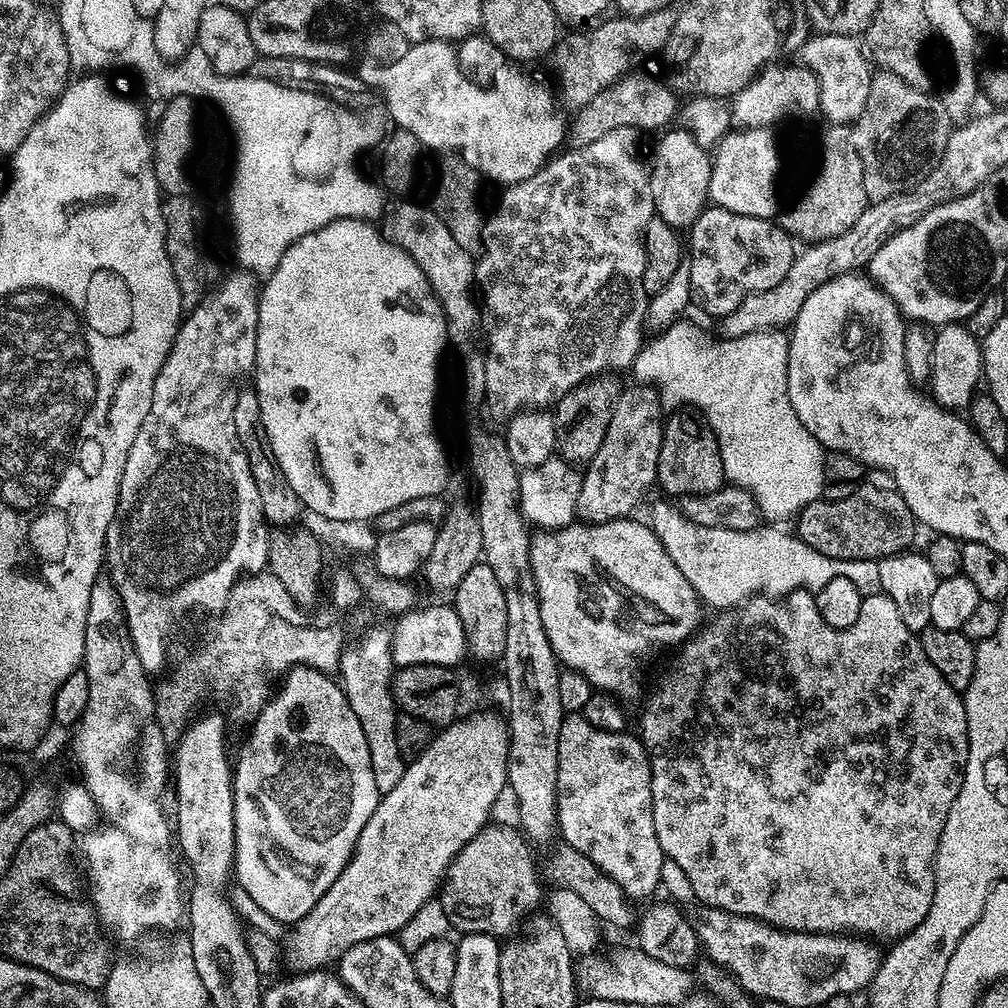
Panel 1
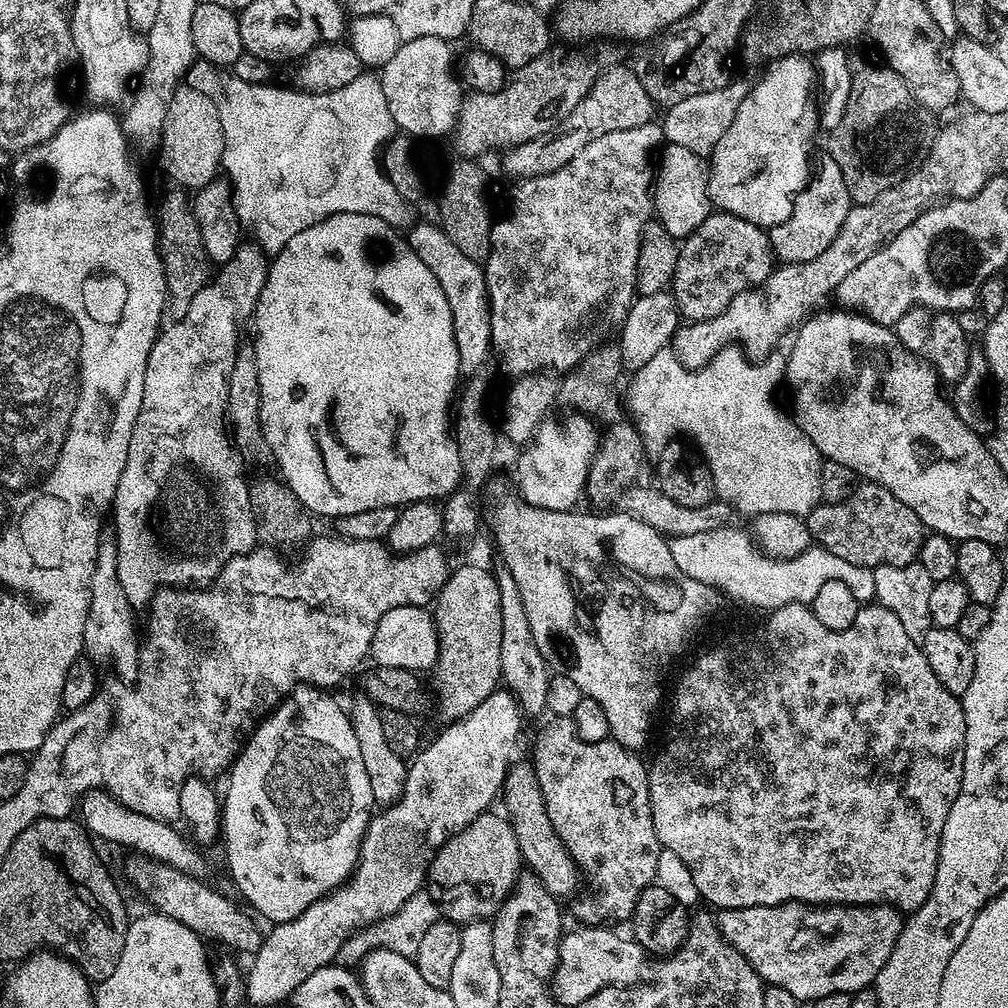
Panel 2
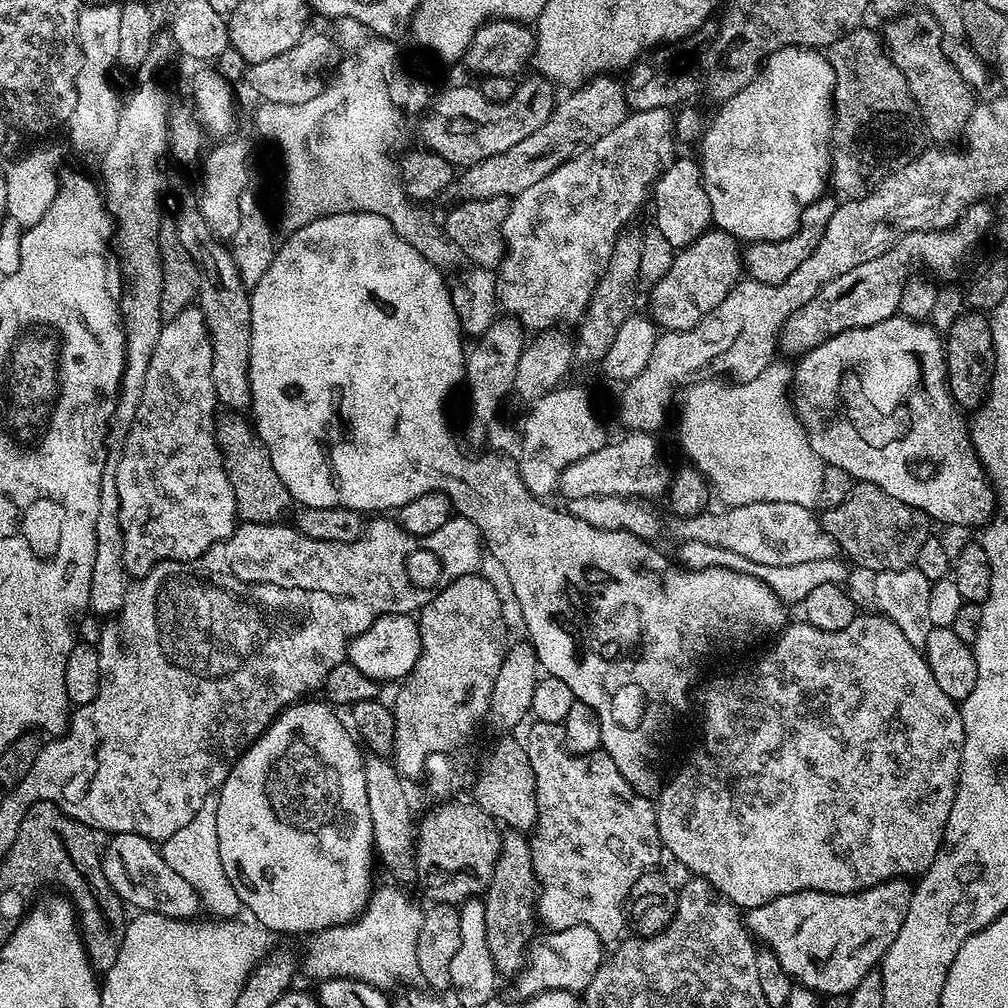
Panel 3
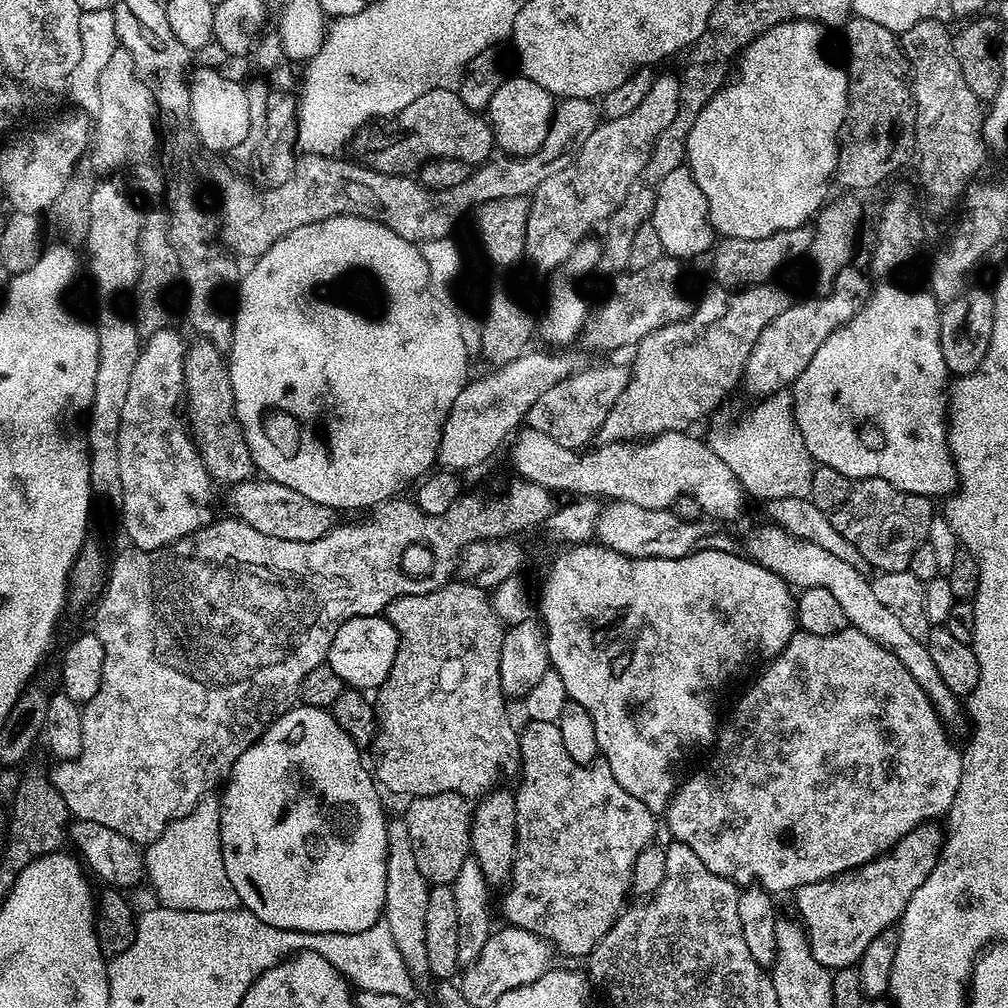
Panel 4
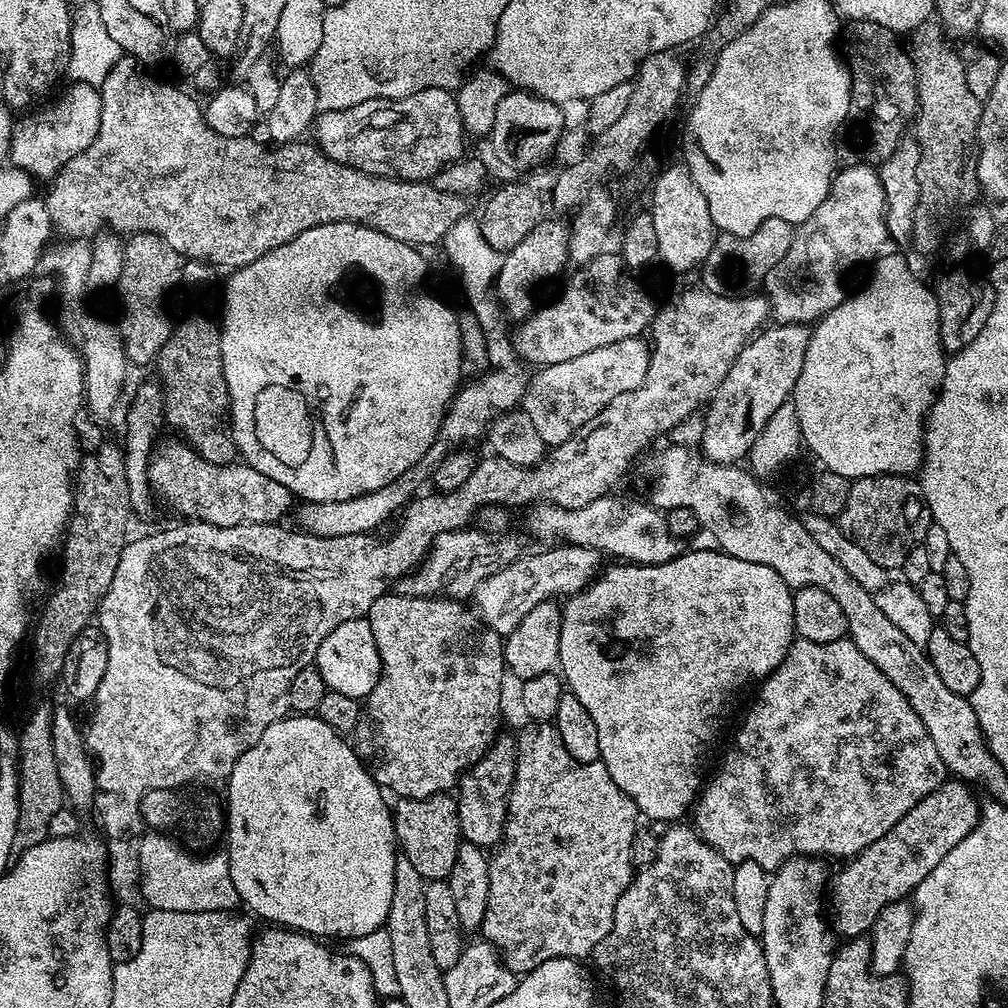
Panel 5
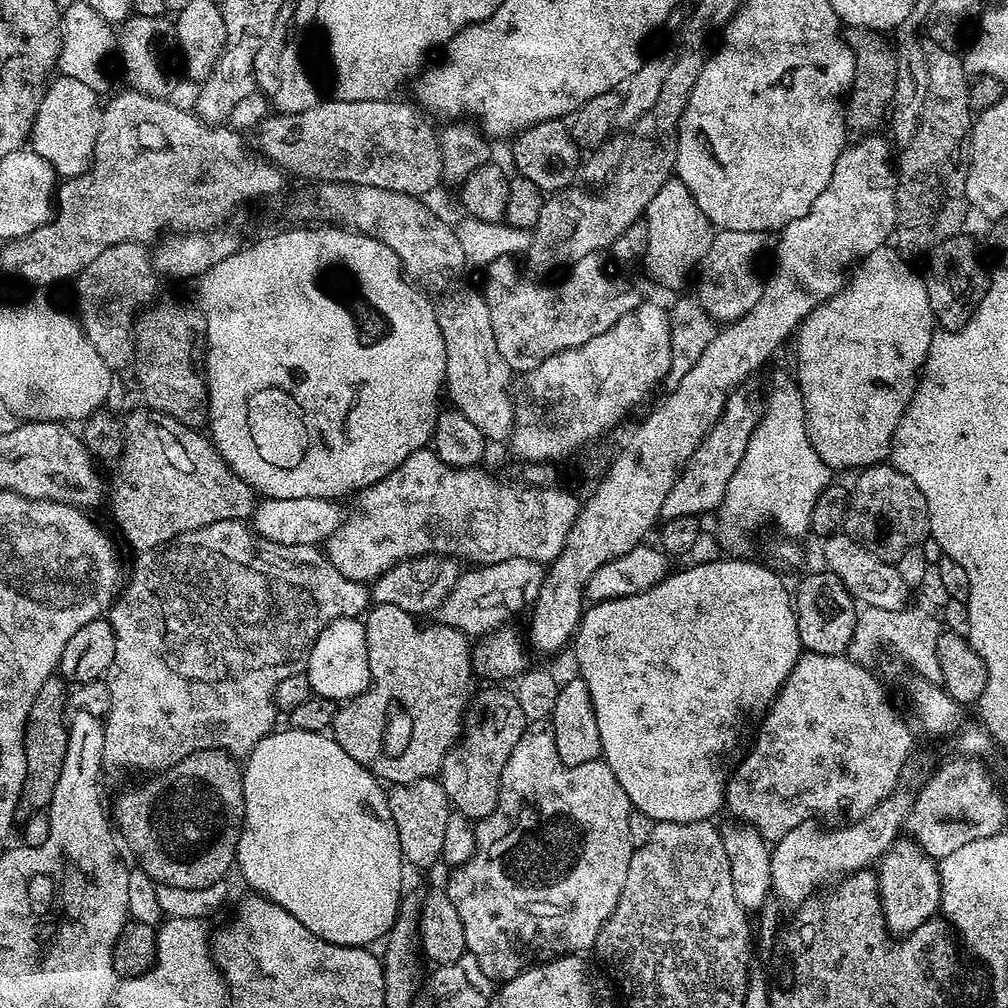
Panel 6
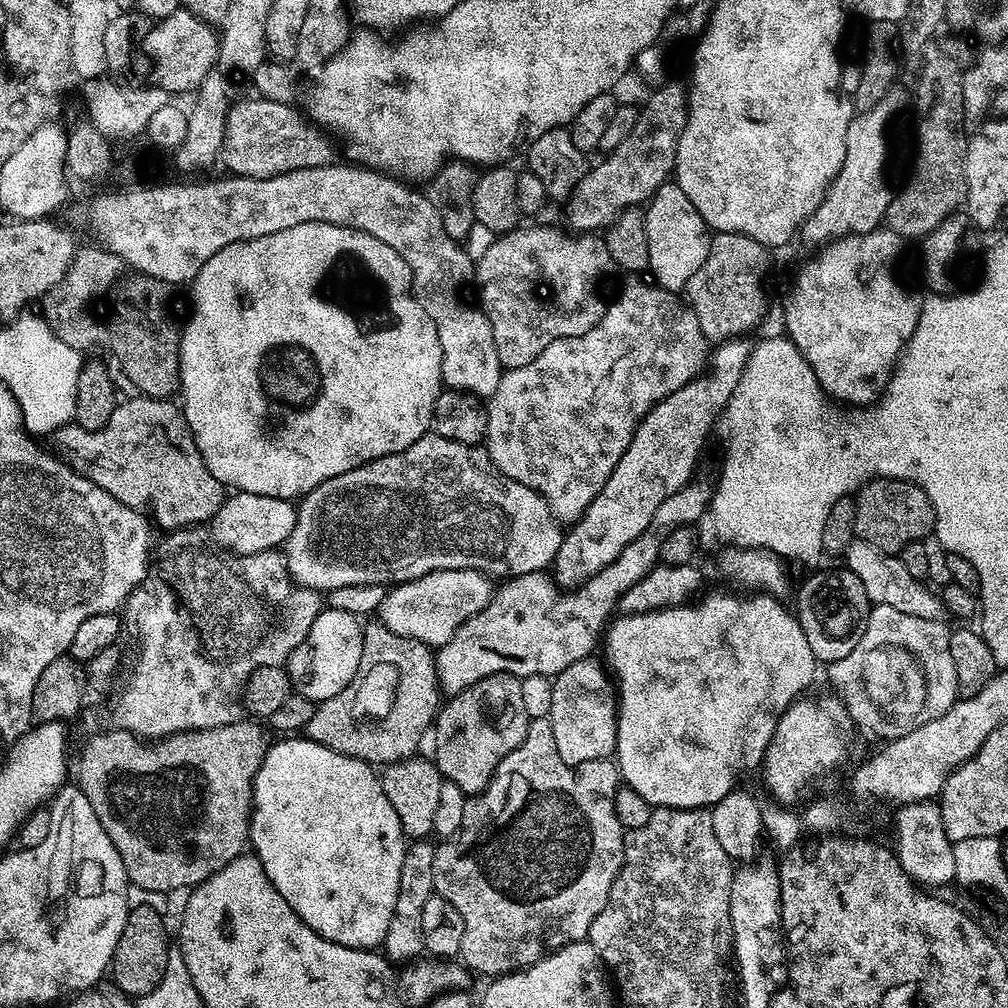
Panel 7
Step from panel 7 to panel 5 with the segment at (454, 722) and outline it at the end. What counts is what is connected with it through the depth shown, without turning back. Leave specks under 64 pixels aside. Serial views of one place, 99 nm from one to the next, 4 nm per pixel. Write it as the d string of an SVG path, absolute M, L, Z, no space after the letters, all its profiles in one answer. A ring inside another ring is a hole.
M497 735L486 755L461 776L458 791L454 796L461 837L485 850L495 849L504 836L508 817L508 795L516 773L516 741L511 735L504 735Z

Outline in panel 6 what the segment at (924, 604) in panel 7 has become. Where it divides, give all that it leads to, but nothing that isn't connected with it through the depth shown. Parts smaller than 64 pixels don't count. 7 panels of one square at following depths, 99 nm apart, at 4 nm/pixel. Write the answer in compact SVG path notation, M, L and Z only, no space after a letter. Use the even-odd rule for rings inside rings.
M843 534L823 537L822 544L824 544L823 567L840 579L853 600L878 610L902 610L909 607L910 590L906 582L902 582L902 574L898 574L895 563L870 554L870 550L866 550L858 542Z

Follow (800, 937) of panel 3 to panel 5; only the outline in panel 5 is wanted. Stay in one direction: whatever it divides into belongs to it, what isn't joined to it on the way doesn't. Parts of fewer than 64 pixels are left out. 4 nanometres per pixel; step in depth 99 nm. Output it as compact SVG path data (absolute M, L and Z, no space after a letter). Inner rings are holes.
M959 778L945 779L931 794L922 798L922 802L914 806L914 810L907 812L888 833L878 838L878 842L866 846L866 850L862 850L845 863L848 865L837 874L836 881L833 884L831 881L830 884L830 896L832 892L830 920L835 931L837 928L844 938L863 937L871 933L879 912L888 903L904 900L915 893L916 887L926 878L926 874L930 874L930 870L934 870L934 866L938 866L938 862L942 862L942 858L946 858L946 854L950 854L950 850L954 850L954 846L958 846L958 842L962 842L962 838L966 838L966 834L970 834L980 821L982 804L981 801L976 801L976 796L971 791L975 792Z

